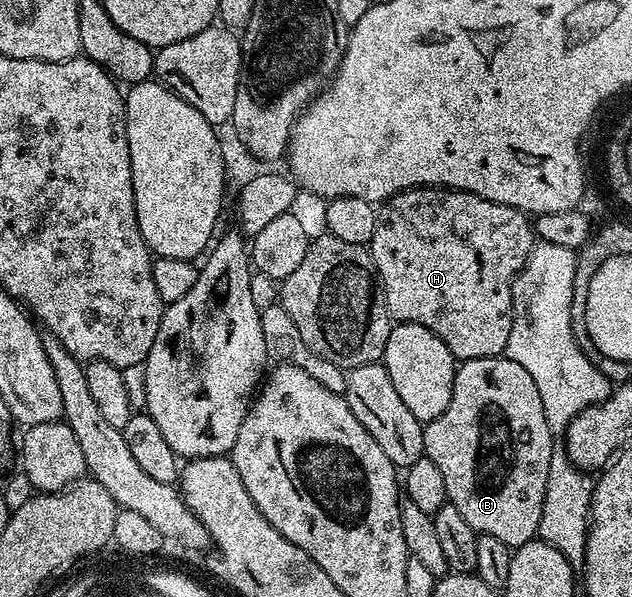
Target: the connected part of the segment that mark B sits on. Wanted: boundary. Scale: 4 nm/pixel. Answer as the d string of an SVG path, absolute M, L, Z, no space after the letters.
M498 356L496 358L480 358L479 360L467 360L461 362L457 368L457 374L453 377L453 387L451 388L451 404L435 420L424 423L425 435L423 444L425 445L424 457L439 468L439 473L443 476L443 484L447 484L447 502L448 505L459 508L463 520L471 524L471 528L478 536L486 534L495 536L495 540L503 540L510 548L516 548L534 541L537 538L537 529L539 528L539 516L543 516L543 500L547 492L547 472L551 468L551 456L555 449L555 435L547 424L547 416L543 412L543 400L539 400L539 388L535 388L535 380L526 370L515 364L507 356Z

